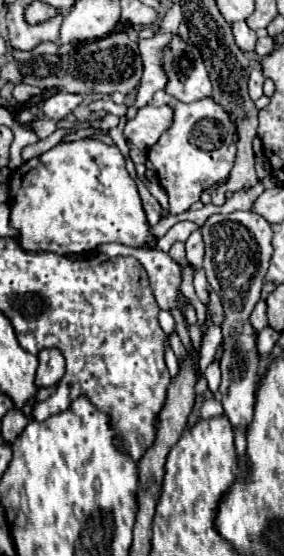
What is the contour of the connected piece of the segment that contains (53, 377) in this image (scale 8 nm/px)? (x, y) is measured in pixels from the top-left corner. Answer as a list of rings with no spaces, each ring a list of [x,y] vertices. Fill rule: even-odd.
[[[44,348],[38,352],[40,368],[36,374],[38,386],[52,386],[64,376],[64,356],[58,348]]]

